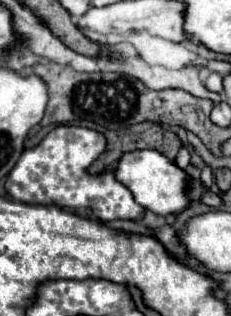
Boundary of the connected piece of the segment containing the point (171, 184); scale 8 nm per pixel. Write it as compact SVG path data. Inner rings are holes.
M153 149L125 153L115 171L117 171L117 179L125 187L131 189L135 201L157 215L163 215L163 217L177 215L191 205L191 199L189 199L189 179L191 177L189 177L189 173L185 169L181 169L175 161L165 157L163 153L157 153Z

